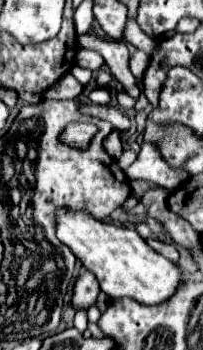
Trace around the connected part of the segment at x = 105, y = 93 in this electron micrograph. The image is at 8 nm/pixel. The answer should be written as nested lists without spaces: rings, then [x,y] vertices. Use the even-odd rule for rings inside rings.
[[[96,87],[90,94],[89,99],[98,105],[107,105],[111,101],[111,94],[106,87]]]

